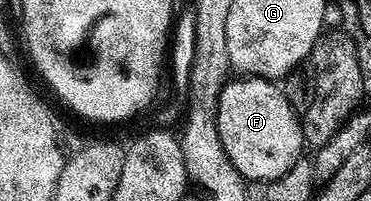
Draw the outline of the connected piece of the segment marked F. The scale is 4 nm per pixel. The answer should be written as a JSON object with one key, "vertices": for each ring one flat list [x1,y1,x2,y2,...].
{"vertices":[[238,76,227,81,222,87,218,97,218,131,220,132,220,144,224,144,224,152,228,152,228,160,243,179,250,182,267,182,276,180,288,172,303,157,302,146,302,124,299,115,288,104,286,91,281,85,275,84,268,78,252,78,249,76]]}

